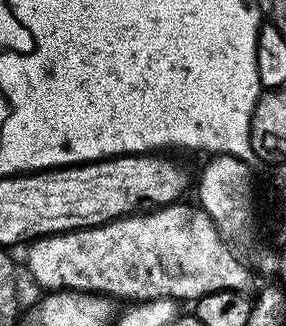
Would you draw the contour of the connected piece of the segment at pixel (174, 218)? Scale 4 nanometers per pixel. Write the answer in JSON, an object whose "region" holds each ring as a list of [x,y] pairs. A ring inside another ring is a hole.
{"region":[[[193,202],[192,204],[185,203],[168,204],[165,208],[155,208],[132,216],[122,216],[120,220],[113,220],[109,224],[100,224],[94,228],[80,228],[78,232],[62,232],[59,236],[40,237],[28,245],[29,253],[26,254],[25,260],[29,263],[29,272],[33,275],[34,282],[42,284],[45,290],[96,292],[110,298],[122,296],[123,299],[129,300],[125,302],[140,302],[142,300],[156,300],[158,298],[168,298],[178,302],[184,302],[184,300],[196,302],[203,299],[207,294],[215,294],[216,292],[248,293],[250,291],[249,287],[253,284],[253,276],[249,273],[248,266],[229,249],[229,246],[231,246],[230,241],[221,235],[216,222],[205,213],[204,209]]]}

